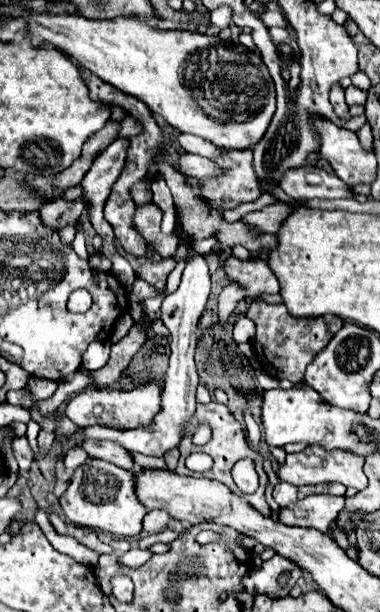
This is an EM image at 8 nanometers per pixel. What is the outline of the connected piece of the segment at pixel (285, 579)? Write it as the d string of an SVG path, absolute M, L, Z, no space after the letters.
M273 556L263 562L261 570L253 570L243 578L243 586L253 594L269 594L269 596L287 596L293 584L303 576L297 564L291 560L283 560L283 556Z

